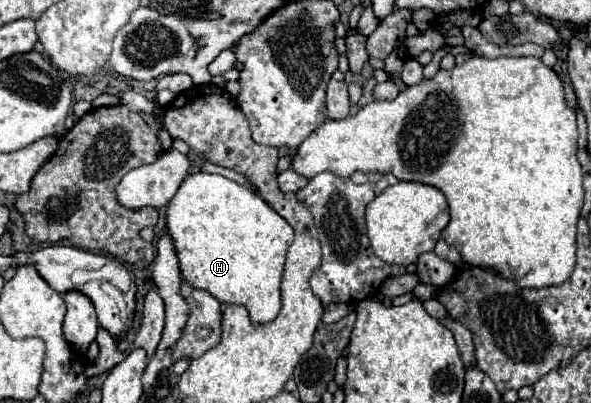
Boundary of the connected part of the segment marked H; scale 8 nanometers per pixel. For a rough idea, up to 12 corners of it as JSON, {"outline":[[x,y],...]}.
{"outline":[[188,174],[166,206],[182,278],[266,324],[290,224]]}

